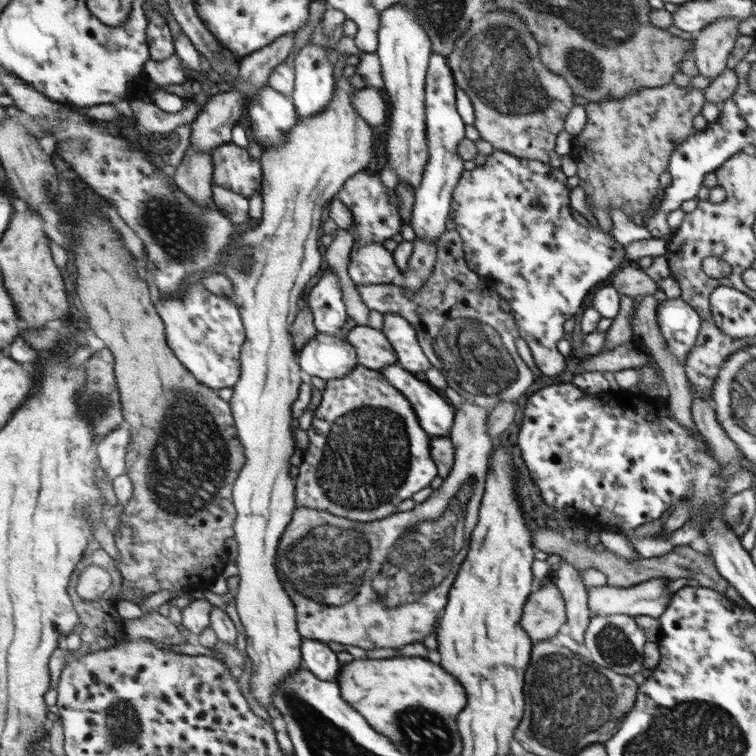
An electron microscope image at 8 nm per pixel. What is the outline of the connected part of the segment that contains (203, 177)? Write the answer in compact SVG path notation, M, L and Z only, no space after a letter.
M188 145L182 163L174 171L178 189L202 205L215 208L213 198L213 155Z

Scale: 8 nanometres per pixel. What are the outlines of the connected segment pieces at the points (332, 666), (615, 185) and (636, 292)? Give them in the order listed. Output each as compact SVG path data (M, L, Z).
M305 639L301 646L304 667L313 671L319 679L336 680L340 662L336 654L322 642Z
M726 68L720 76L710 82L710 86L705 91L691 87L680 88L674 83L669 83L667 86L639 89L634 95L624 99L587 104L584 107L587 116L586 126L574 137L573 142L576 145L574 152L578 158L579 186L584 188L586 206L590 212L598 208L610 213L612 208L620 208L628 216L633 216L640 210L648 210L658 200L660 174L669 168L669 159L672 154L685 142L686 138L696 132L695 121L706 102L721 106L735 92L737 82L736 72Z
M625 267L614 274L612 286L622 294L633 298L654 294L658 284L644 270L636 269L635 267Z

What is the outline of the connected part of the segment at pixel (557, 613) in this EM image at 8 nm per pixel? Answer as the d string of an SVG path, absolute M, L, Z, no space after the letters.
M553 580L544 582L526 602L522 627L535 642L547 641L567 622L565 600Z

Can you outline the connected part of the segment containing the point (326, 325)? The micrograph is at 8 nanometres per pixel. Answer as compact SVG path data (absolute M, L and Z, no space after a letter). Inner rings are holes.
M327 267L307 293L307 311L313 316L314 326L322 334L342 338L340 330L348 320L342 301L340 280L332 267Z

